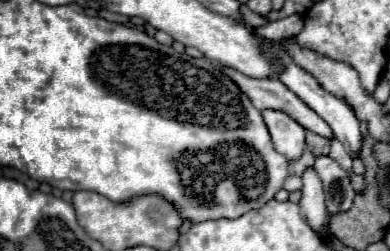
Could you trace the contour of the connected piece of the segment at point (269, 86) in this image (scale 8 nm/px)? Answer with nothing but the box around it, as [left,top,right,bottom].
[224,68,334,140]

